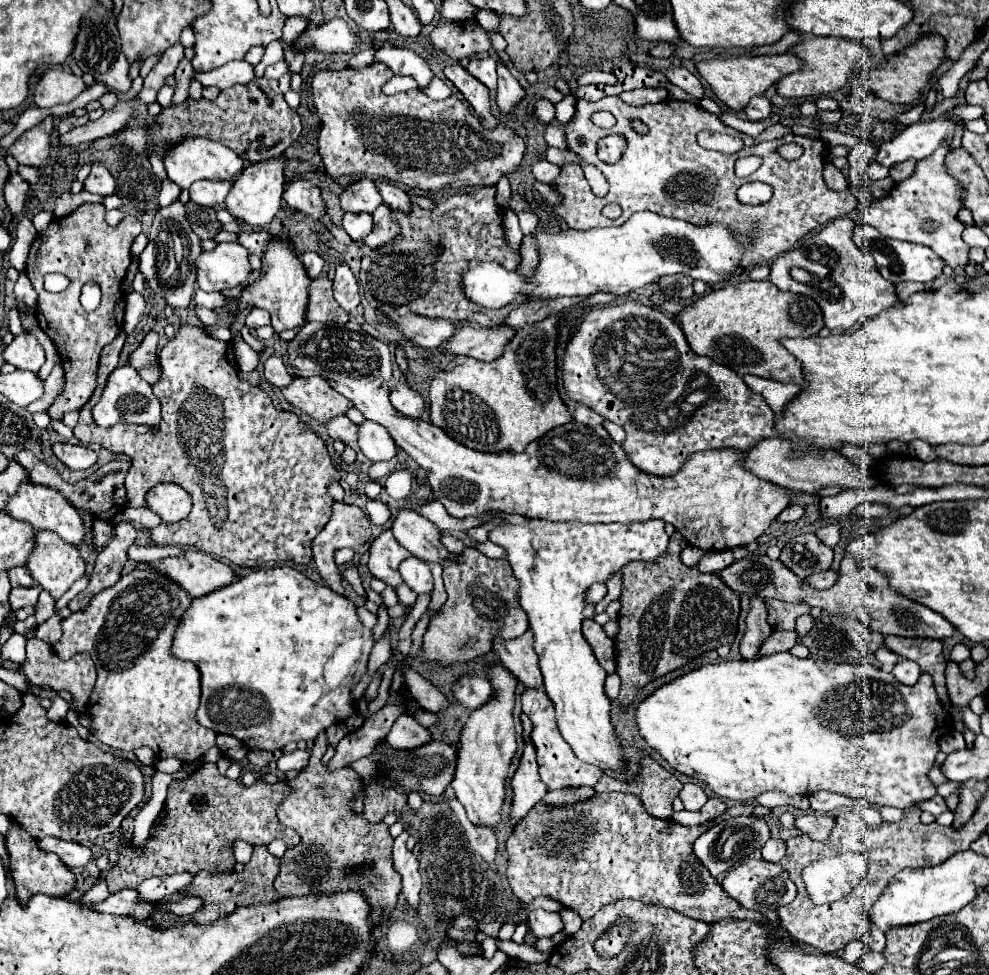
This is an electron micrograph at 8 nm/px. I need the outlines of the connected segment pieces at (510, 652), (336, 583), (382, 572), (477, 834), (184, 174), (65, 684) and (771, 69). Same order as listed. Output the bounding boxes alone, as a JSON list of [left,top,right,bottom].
[[493,630,543,688],[313,502,371,594],[369,530,417,612],[419,792,498,871],[163,138,243,188],[19,638,95,714],[695,54,801,112]]

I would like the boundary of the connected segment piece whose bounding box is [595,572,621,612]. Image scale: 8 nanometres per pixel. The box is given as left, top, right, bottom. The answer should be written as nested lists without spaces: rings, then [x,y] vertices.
[[[615,572],[615,574],[605,582],[605,586],[607,586],[607,596],[605,596],[605,600],[601,600],[601,604],[595,606],[597,612],[605,610],[609,602],[613,602],[613,600],[619,598],[619,592],[621,592],[621,572]]]

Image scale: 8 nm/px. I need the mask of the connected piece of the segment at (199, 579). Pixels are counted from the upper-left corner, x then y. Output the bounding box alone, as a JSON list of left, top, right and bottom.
[135,550,235,598]

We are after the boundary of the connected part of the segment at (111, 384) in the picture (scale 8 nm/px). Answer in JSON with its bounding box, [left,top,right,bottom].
[93,364,161,428]

